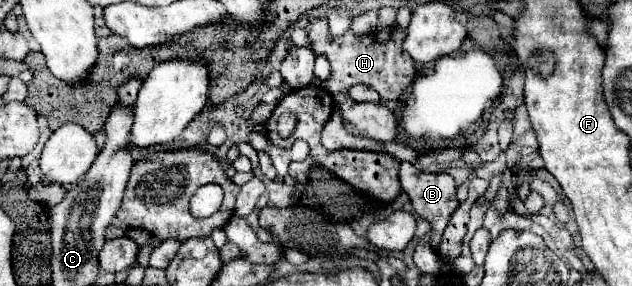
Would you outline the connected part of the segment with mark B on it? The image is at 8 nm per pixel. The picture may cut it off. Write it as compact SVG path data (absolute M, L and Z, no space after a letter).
M400 162L400 186L402 192L408 194L414 212L418 216L422 216L430 226L432 226L432 234L430 234L430 246L434 248L434 252L438 252L440 248L440 240L444 234L444 228L450 220L450 216L454 214L454 210L458 208L458 200L456 200L456 186L454 186L454 178L448 174L426 174L416 170L410 162Z

